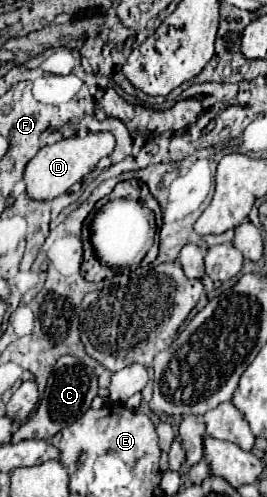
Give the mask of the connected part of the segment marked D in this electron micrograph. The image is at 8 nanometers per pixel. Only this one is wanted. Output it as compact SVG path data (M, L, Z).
M87 133L87 135L75 135L63 141L57 141L53 145L43 147L25 167L25 183L27 183L27 195L37 201L51 201L63 193L67 193L77 181L81 181L87 173L91 173L99 159L109 157L115 149L115 139L111 133Z

